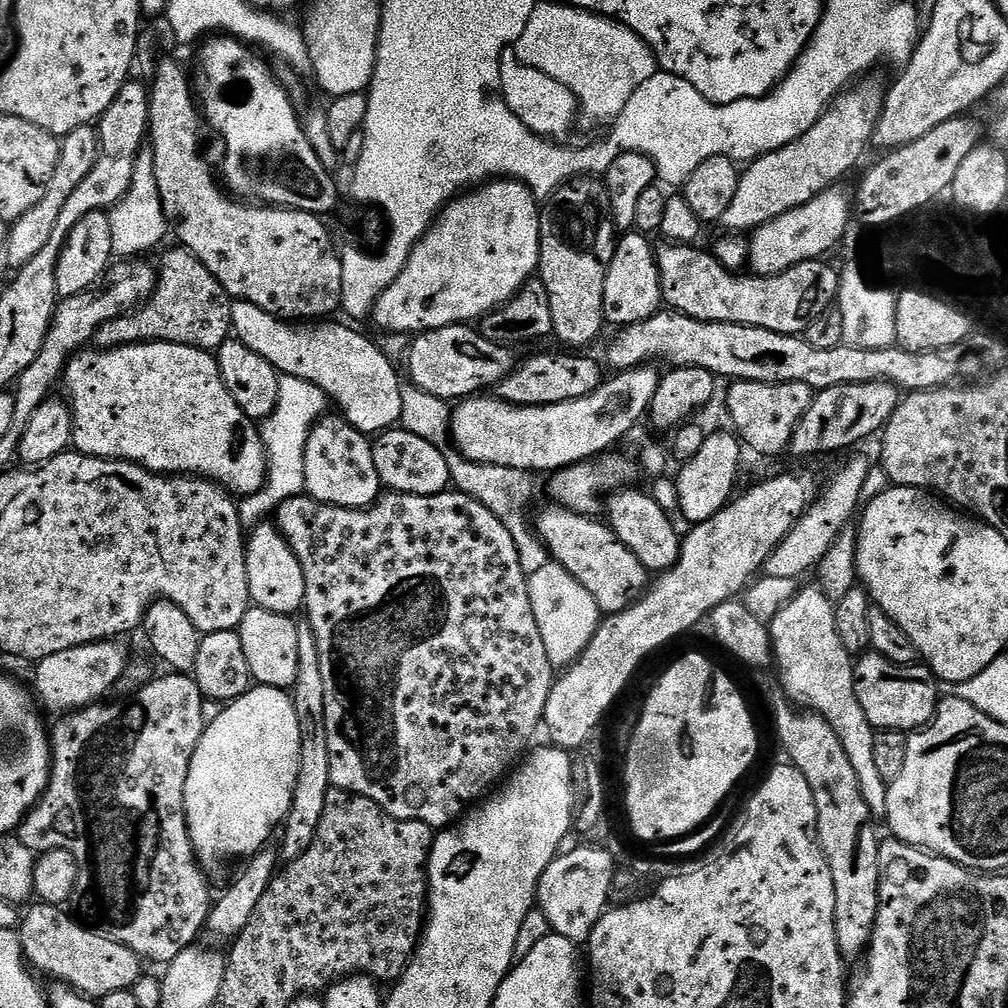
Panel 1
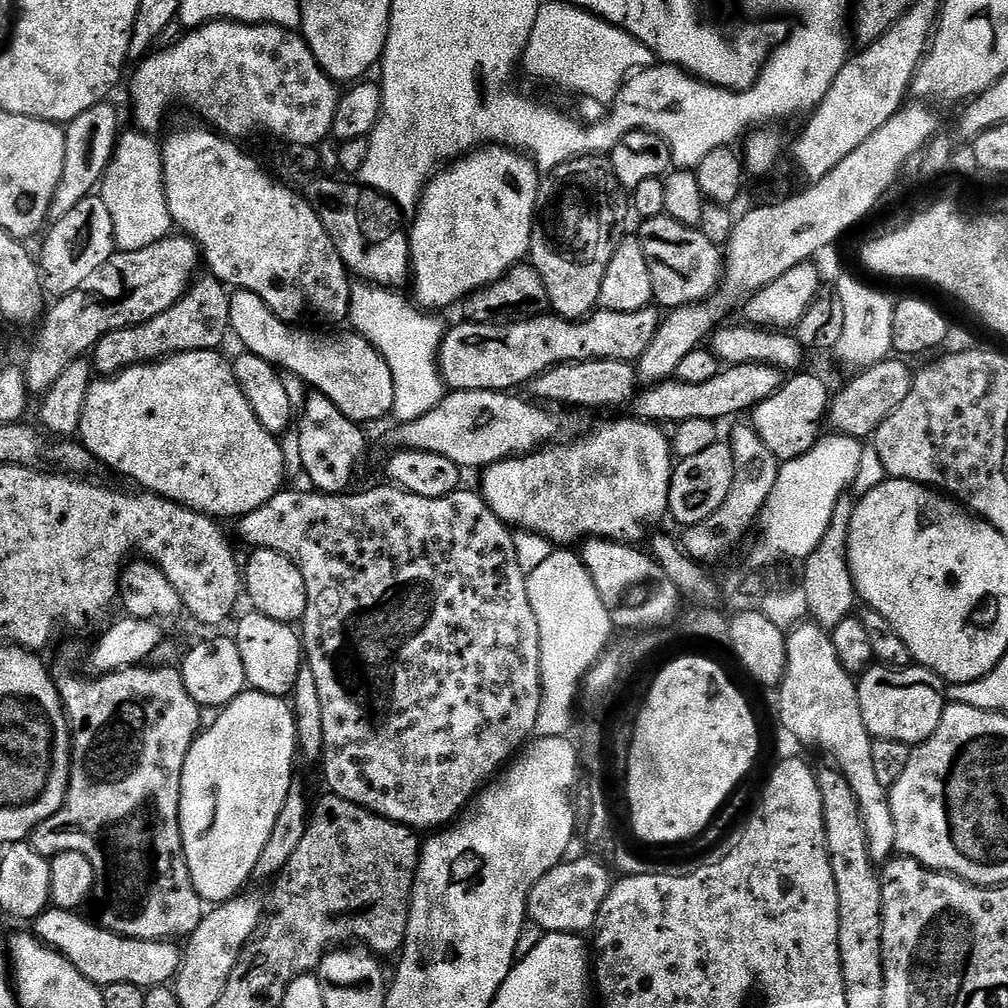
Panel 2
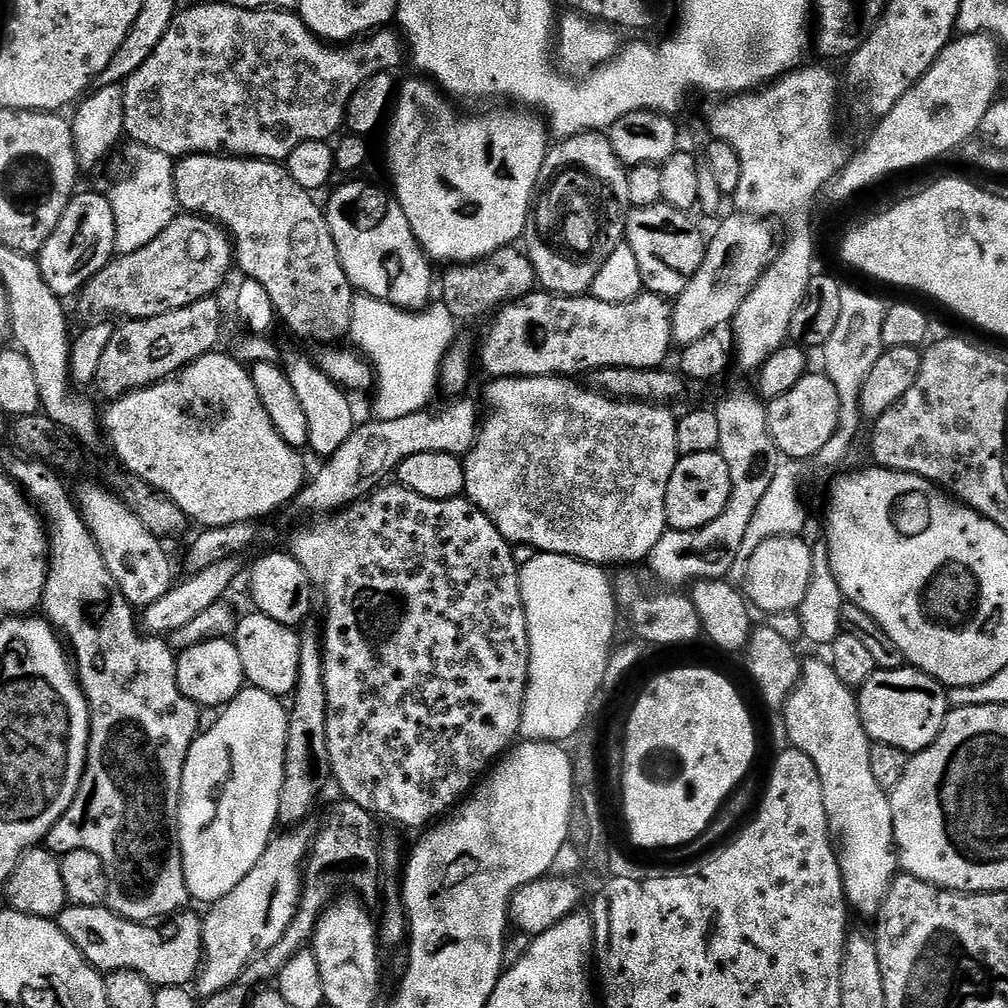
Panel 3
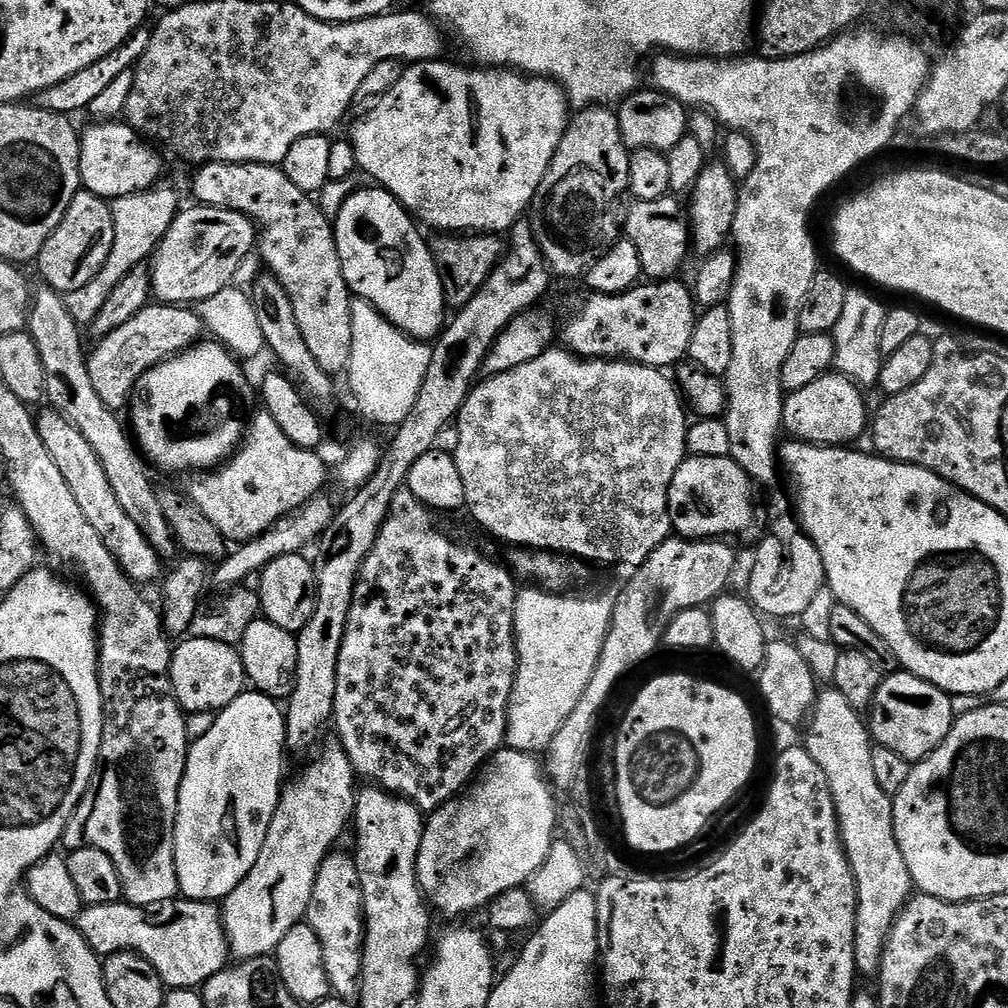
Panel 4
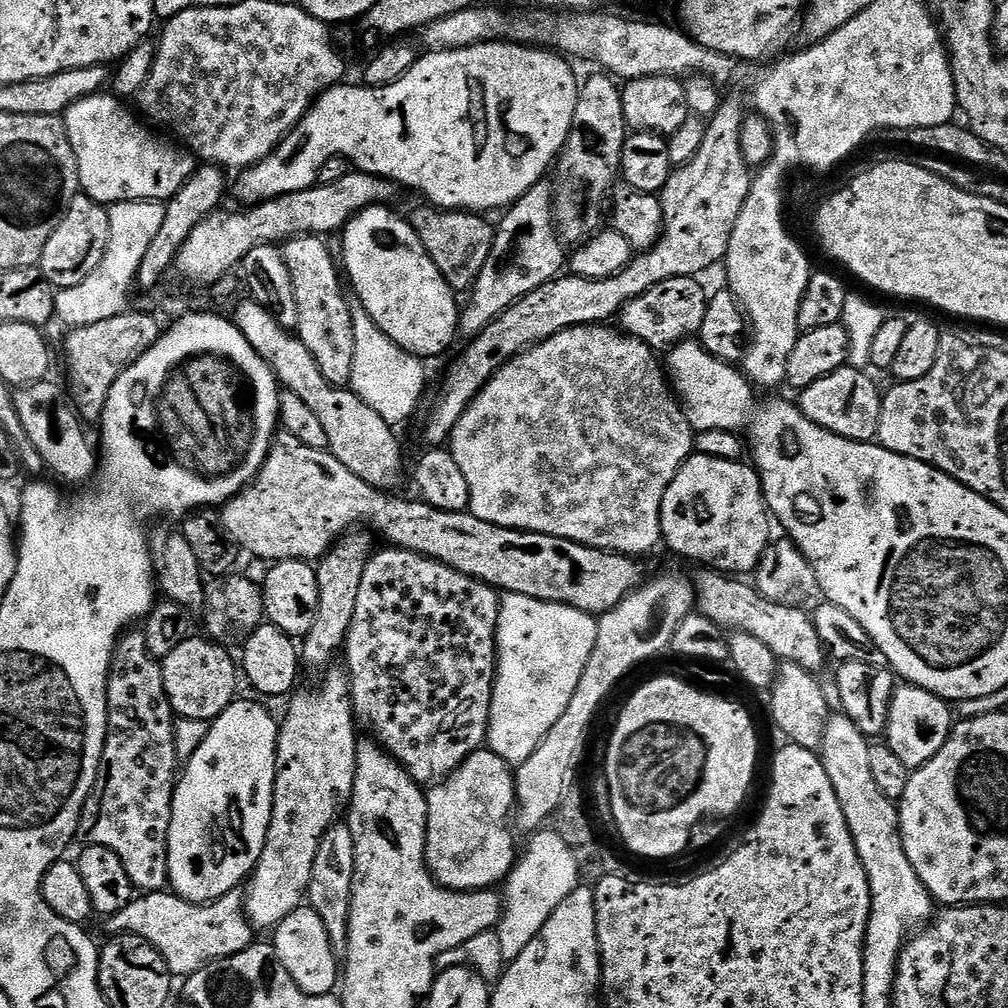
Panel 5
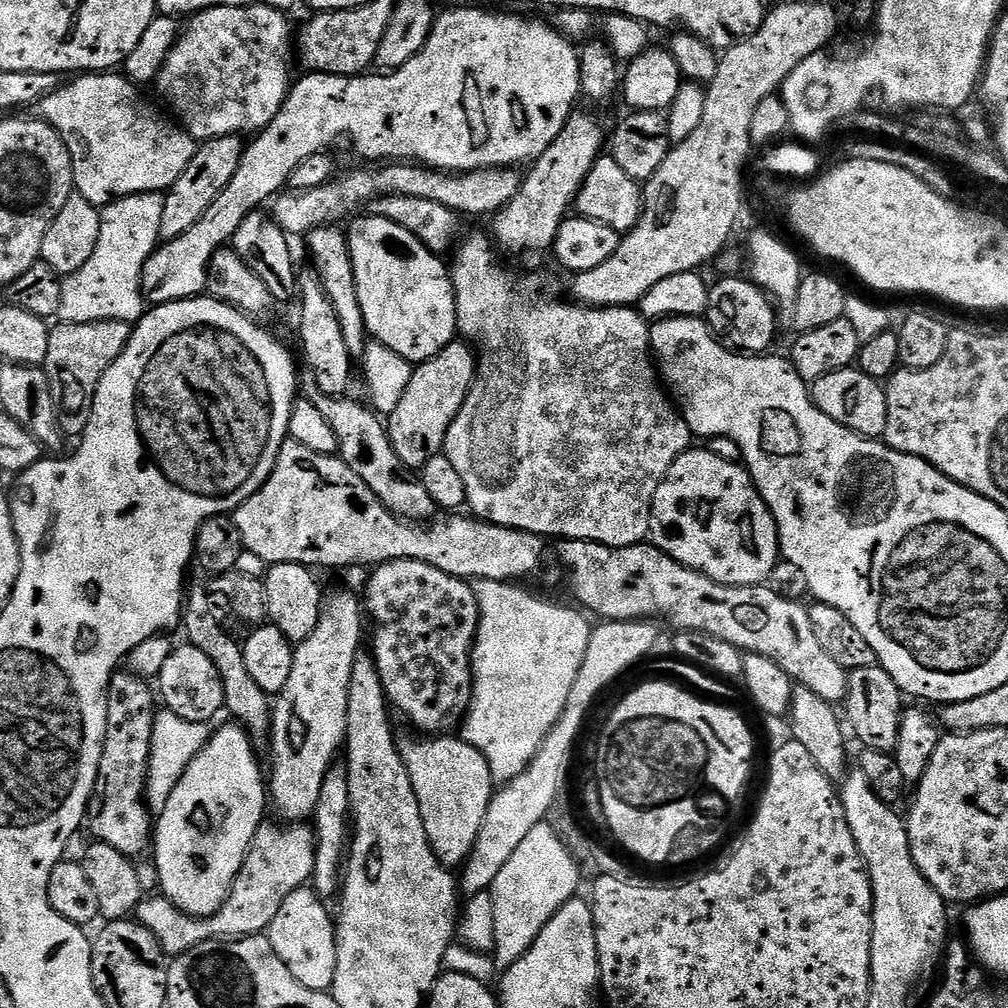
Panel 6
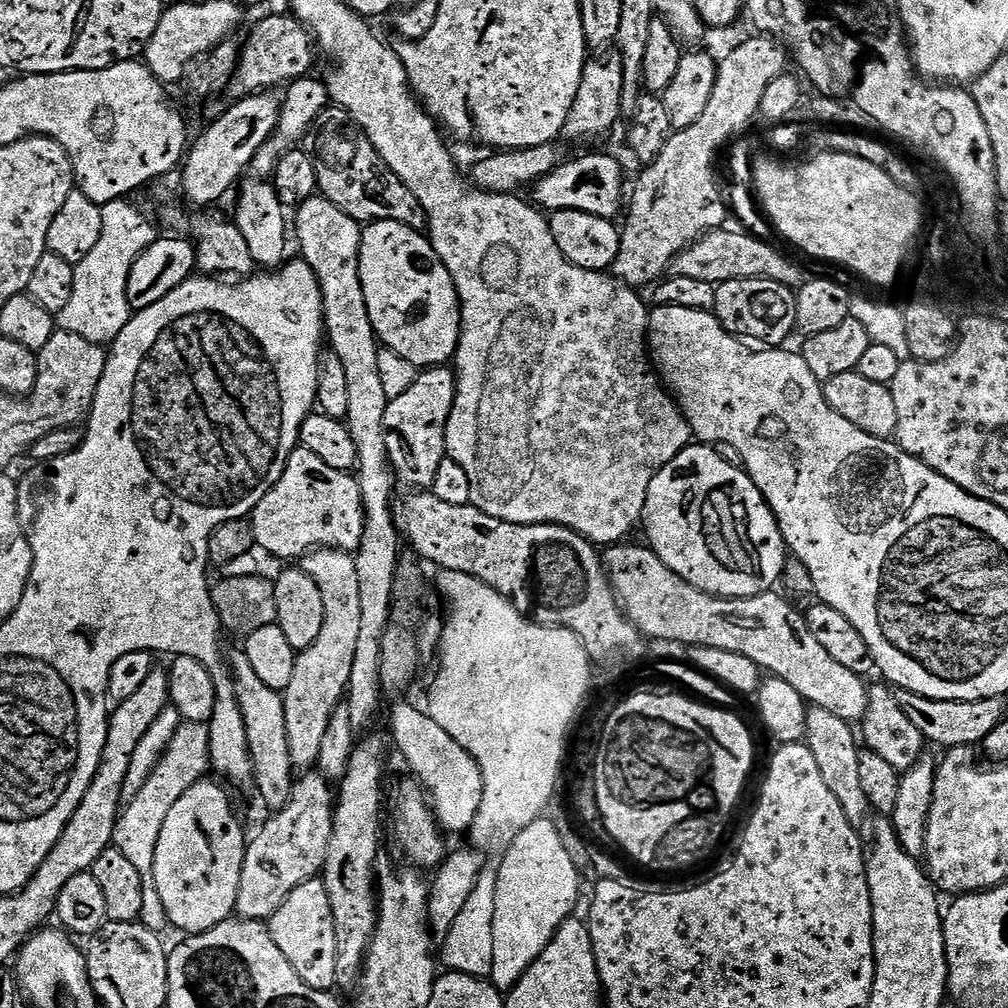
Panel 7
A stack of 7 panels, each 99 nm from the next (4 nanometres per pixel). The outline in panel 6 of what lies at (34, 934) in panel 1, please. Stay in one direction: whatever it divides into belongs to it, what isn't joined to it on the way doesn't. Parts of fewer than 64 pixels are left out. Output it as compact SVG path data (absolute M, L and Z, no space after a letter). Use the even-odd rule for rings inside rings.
M265 822L260 825L252 849L234 878L226 902L213 916L187 916L163 894L152 894L141 900L134 913L135 919L143 928L150 930L154 938L158 938L164 953L175 958L211 940L240 940L244 936L267 933L282 902L311 881L316 862L315 831L304 822L279 823Z

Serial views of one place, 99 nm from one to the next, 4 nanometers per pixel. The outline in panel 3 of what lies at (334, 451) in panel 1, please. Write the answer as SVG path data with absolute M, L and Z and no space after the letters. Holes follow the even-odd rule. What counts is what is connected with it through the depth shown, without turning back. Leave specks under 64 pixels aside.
M300 356L283 357L282 367L290 378L290 386L294 386L294 395L306 413L306 423L310 426L308 448L316 451L320 458L327 458L350 438L356 429L358 417L352 413L352 404L348 401L349 393L332 381L315 363L303 360Z

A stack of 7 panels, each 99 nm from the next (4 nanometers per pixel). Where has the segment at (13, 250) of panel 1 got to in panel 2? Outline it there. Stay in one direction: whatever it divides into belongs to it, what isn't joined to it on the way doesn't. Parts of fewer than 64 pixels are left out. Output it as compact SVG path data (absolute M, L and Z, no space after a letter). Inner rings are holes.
M111 103L96 104L90 110L78 114L78 118L68 121L64 128L66 138L66 166L62 166L62 182L58 182L58 190L54 190L54 202L50 202L49 221L66 218L82 198L93 195L99 189L104 171L112 161L116 149L116 137L122 131L120 120L111 108Z

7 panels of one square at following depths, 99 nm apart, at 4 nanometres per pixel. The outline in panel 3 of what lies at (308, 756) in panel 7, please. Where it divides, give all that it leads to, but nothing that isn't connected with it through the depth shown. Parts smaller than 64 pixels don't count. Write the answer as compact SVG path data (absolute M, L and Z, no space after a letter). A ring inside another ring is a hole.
M297 826L280 835L268 843L254 870L230 894L211 905L205 911L208 913L203 913L204 962L194 981L195 991L201 997L213 996L237 983L248 965L286 934L294 918L300 893L304 891L304 865L314 832L308 826Z

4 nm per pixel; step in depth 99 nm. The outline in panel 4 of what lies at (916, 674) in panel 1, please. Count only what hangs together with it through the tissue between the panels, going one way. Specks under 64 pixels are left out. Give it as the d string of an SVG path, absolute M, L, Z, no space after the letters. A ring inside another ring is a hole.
M903 670L893 671L880 681L866 723L875 743L902 754L909 762L919 762L938 747L952 729L952 697L938 686Z

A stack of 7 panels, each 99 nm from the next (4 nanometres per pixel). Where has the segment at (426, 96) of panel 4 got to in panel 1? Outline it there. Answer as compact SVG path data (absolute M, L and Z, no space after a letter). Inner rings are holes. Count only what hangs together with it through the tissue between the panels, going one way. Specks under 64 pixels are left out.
M497 178L457 196L440 211L438 219L414 246L398 278L376 299L371 323L376 323L384 332L419 334L451 324L471 325L513 300L540 267L541 207L541 201L523 180Z

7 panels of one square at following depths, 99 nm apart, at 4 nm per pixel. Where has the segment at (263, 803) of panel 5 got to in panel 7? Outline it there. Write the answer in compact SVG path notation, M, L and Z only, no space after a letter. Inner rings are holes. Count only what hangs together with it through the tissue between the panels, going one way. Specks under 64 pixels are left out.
M205 778L190 786L171 807L162 825L159 835L157 854L154 855L154 879L158 886L159 897L168 915L169 925L181 928L184 934L205 932L229 919L236 911L238 882L242 878L246 835L240 820L236 817L236 808L228 797L229 789L223 783Z

